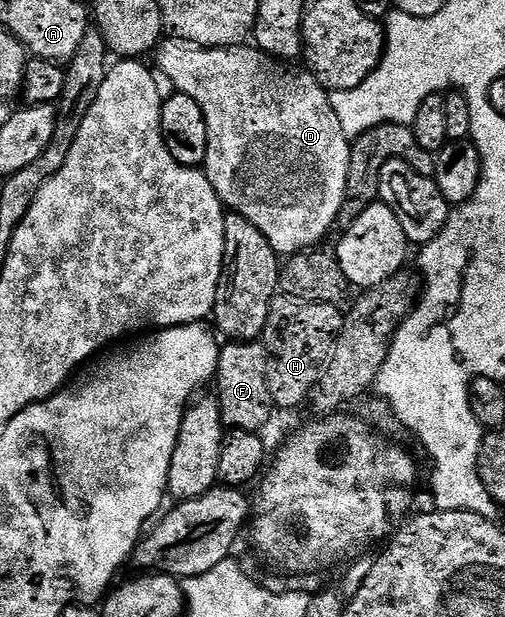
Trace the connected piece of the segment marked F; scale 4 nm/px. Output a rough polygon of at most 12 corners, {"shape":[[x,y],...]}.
{"shape":[[261,341],[219,350],[216,398],[236,431],[276,411]]}

